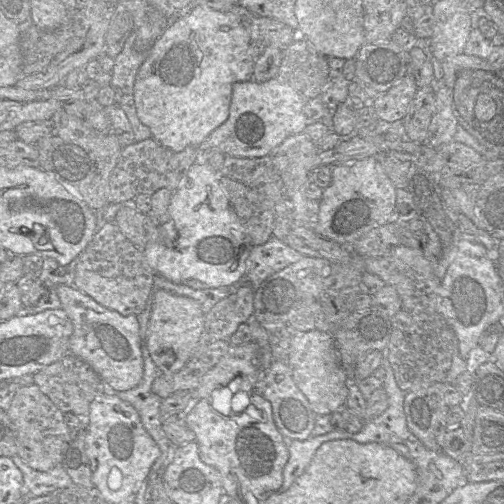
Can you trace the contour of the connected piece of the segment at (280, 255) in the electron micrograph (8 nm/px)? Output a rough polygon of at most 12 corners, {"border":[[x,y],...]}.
{"border":[[272,236],[251,247],[242,282],[255,290],[304,255]]}

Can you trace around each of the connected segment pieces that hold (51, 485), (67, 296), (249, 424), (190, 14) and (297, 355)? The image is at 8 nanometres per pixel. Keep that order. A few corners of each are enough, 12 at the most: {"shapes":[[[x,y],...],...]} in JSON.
{"shapes":[[[18,455],[24,497],[44,496],[75,485],[62,466],[32,469]],[[59,285],[69,353],[116,391],[143,376],[139,322]],[[194,401],[186,424],[223,493],[275,493],[292,440],[271,403]],[[177,10],[138,70],[152,138],[198,147],[251,79],[249,28]],[[333,334],[291,338],[287,363],[316,415],[348,397]]]}

